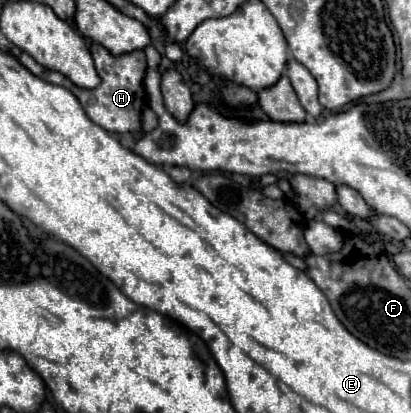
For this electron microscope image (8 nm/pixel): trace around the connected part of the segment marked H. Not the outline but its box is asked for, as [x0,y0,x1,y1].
[20,44,146,132]

